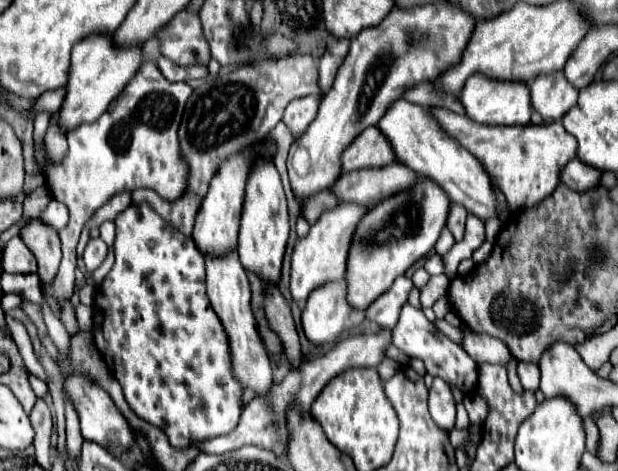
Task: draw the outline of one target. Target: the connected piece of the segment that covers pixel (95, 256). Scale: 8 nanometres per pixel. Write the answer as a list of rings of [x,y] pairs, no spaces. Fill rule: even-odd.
[[[91,238],[83,252],[83,262],[89,272],[93,272],[107,256],[107,244],[101,238]]]

